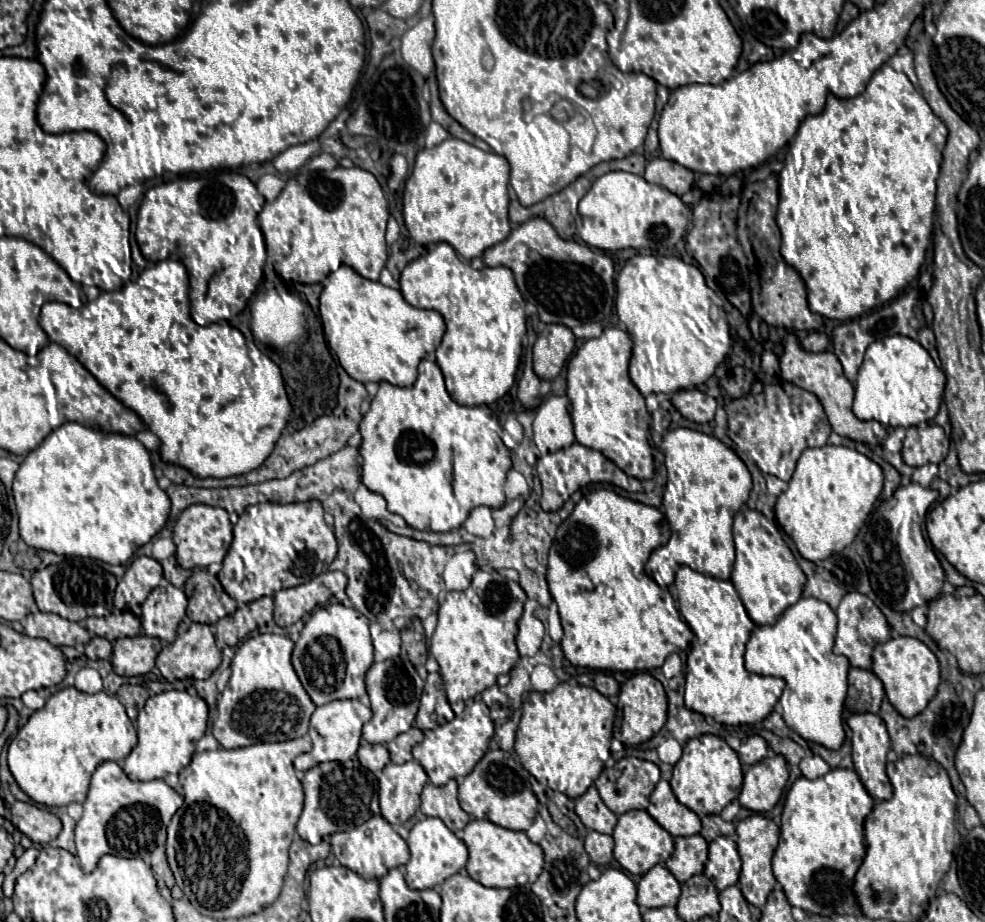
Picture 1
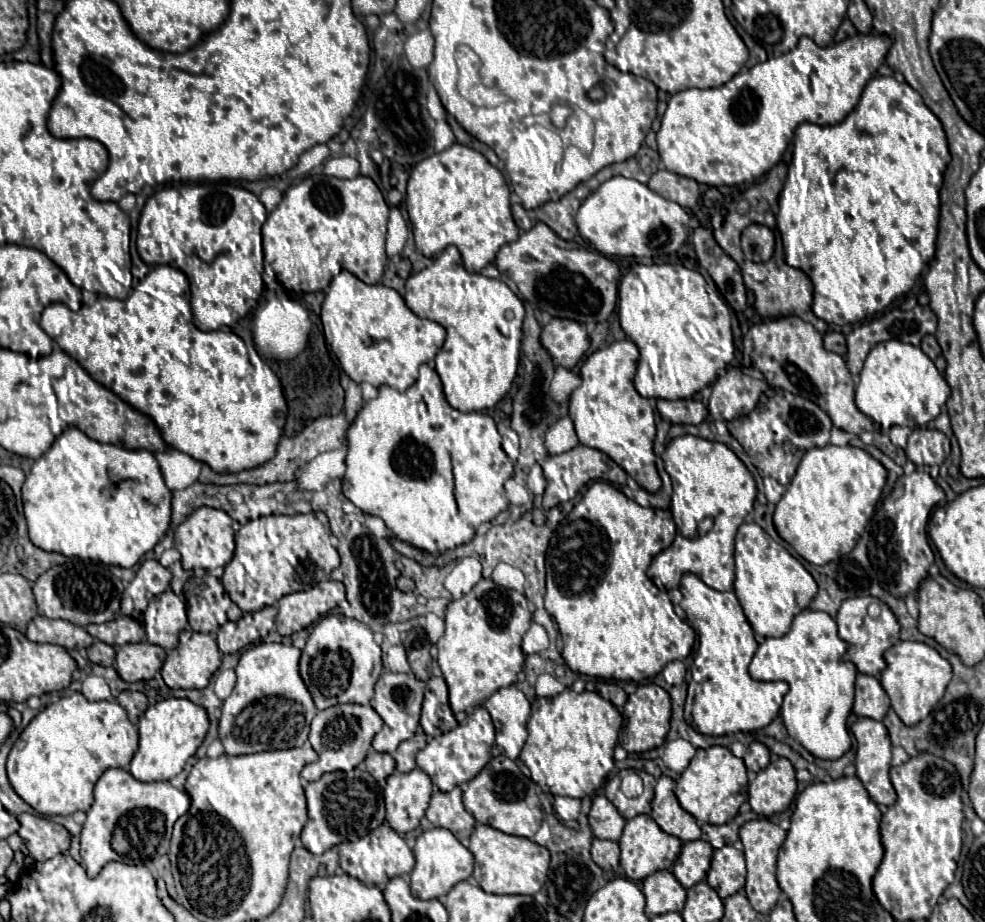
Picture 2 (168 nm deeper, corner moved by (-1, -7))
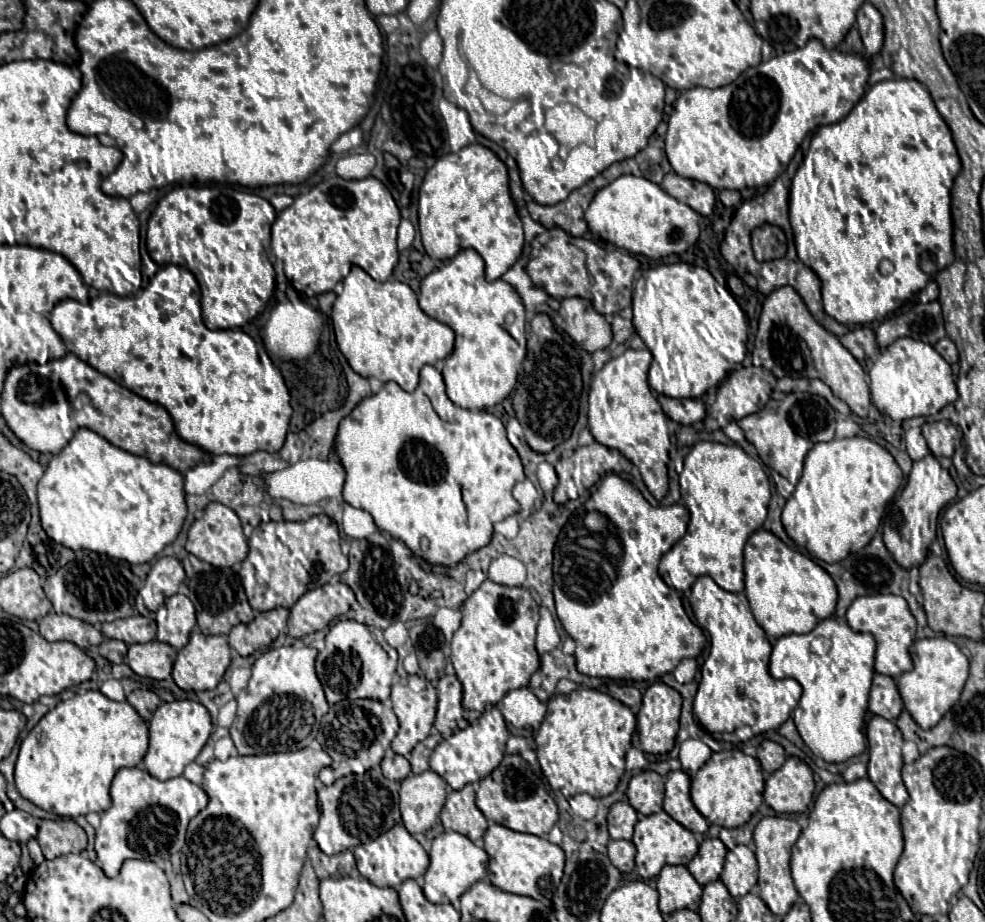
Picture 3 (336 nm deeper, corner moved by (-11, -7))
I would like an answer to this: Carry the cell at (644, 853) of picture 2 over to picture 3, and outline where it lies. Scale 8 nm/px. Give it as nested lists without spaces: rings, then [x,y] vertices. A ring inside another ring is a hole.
[[[657,812],[657,814],[651,814],[651,816],[643,816],[637,826],[635,826],[635,836],[633,836],[633,844],[637,848],[637,856],[635,856],[635,866],[637,866],[637,872],[641,878],[645,880],[651,880],[655,878],[661,868],[665,864],[671,864],[671,866],[685,866],[691,862],[691,858],[695,856],[699,844],[693,836],[693,832],[689,832],[687,828],[683,828],[681,824],[677,824],[669,814],[665,812]]]

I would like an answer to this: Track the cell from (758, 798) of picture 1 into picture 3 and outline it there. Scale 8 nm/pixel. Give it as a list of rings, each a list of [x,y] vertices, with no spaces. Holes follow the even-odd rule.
[[[789,756],[765,782],[765,802],[777,814],[795,814],[807,810],[815,792],[811,768],[797,756]]]

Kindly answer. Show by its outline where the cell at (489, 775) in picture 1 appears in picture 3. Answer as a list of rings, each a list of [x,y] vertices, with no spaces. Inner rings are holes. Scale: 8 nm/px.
[[[507,754],[503,762],[479,782],[477,808],[487,816],[487,820],[493,820],[515,832],[535,834],[539,838],[545,838],[557,822],[555,800],[549,796],[543,782],[533,774],[531,766],[519,754]]]

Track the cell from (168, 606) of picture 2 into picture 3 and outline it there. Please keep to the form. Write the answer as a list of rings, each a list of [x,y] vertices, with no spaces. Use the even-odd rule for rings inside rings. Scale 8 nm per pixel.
[[[173,594],[163,604],[165,616],[159,620],[157,612],[157,640],[183,648],[189,640],[191,628],[196,625],[196,610],[193,603],[183,594]]]

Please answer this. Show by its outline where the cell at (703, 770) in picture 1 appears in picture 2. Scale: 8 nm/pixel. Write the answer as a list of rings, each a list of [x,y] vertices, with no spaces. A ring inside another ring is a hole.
[[[711,746],[705,750],[703,748],[697,750],[691,764],[677,780],[675,796],[679,804],[699,822],[725,824],[737,816],[739,806],[747,800],[747,786],[749,786],[749,780],[747,780],[747,768],[743,760],[733,756],[729,748]]]

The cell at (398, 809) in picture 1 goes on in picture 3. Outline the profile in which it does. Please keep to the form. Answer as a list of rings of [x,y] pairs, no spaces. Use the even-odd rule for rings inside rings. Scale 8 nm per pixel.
[[[433,770],[411,774],[401,782],[399,810],[405,828],[411,834],[427,832],[445,804],[445,780]]]

